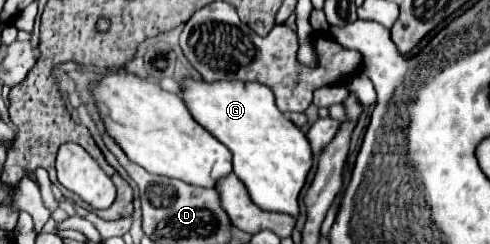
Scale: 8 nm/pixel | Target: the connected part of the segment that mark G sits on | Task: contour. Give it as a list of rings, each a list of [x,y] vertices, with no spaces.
[[[184,81],[184,101],[192,113],[192,117],[208,129],[220,143],[224,143],[234,159],[234,173],[240,177],[240,181],[246,185],[250,199],[258,205],[264,207],[264,211],[276,211],[276,213],[286,213],[292,217],[300,215],[298,207],[298,195],[302,191],[302,185],[306,183],[308,171],[312,169],[312,145],[308,143],[306,133],[296,127],[288,115],[284,115],[274,101],[272,91],[256,81],[242,83],[242,81]]]

